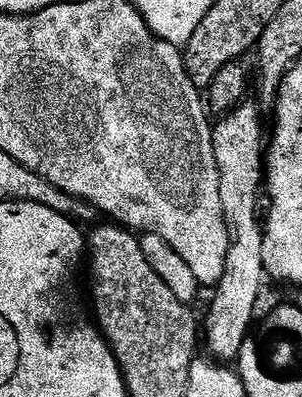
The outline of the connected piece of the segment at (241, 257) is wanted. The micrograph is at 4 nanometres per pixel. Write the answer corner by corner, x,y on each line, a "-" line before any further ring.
244,101
213,126
214,157
220,178
222,213
230,237
226,265
220,282
214,288
216,296
208,307
208,351
216,361
236,361
244,339
249,338
248,326
256,315
260,286
266,280
262,261
264,229
256,213
256,199
262,193
266,179
266,127
260,124
261,108

